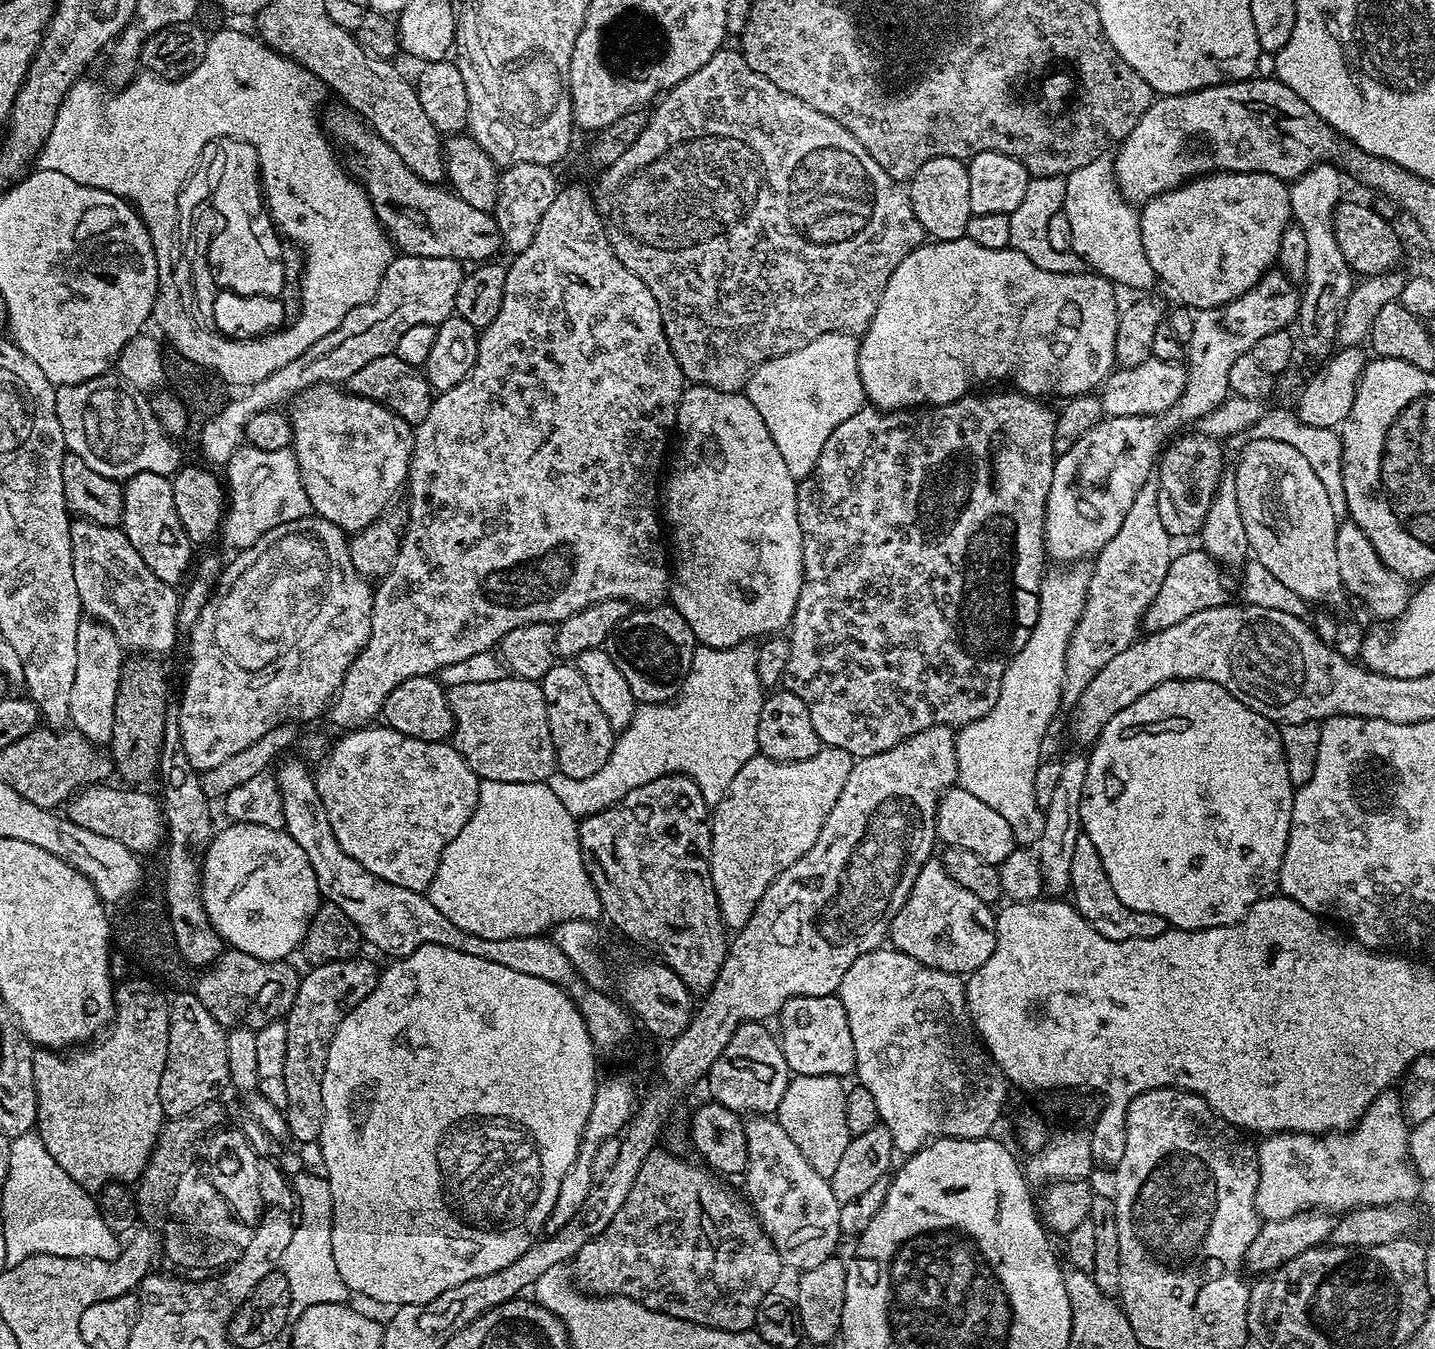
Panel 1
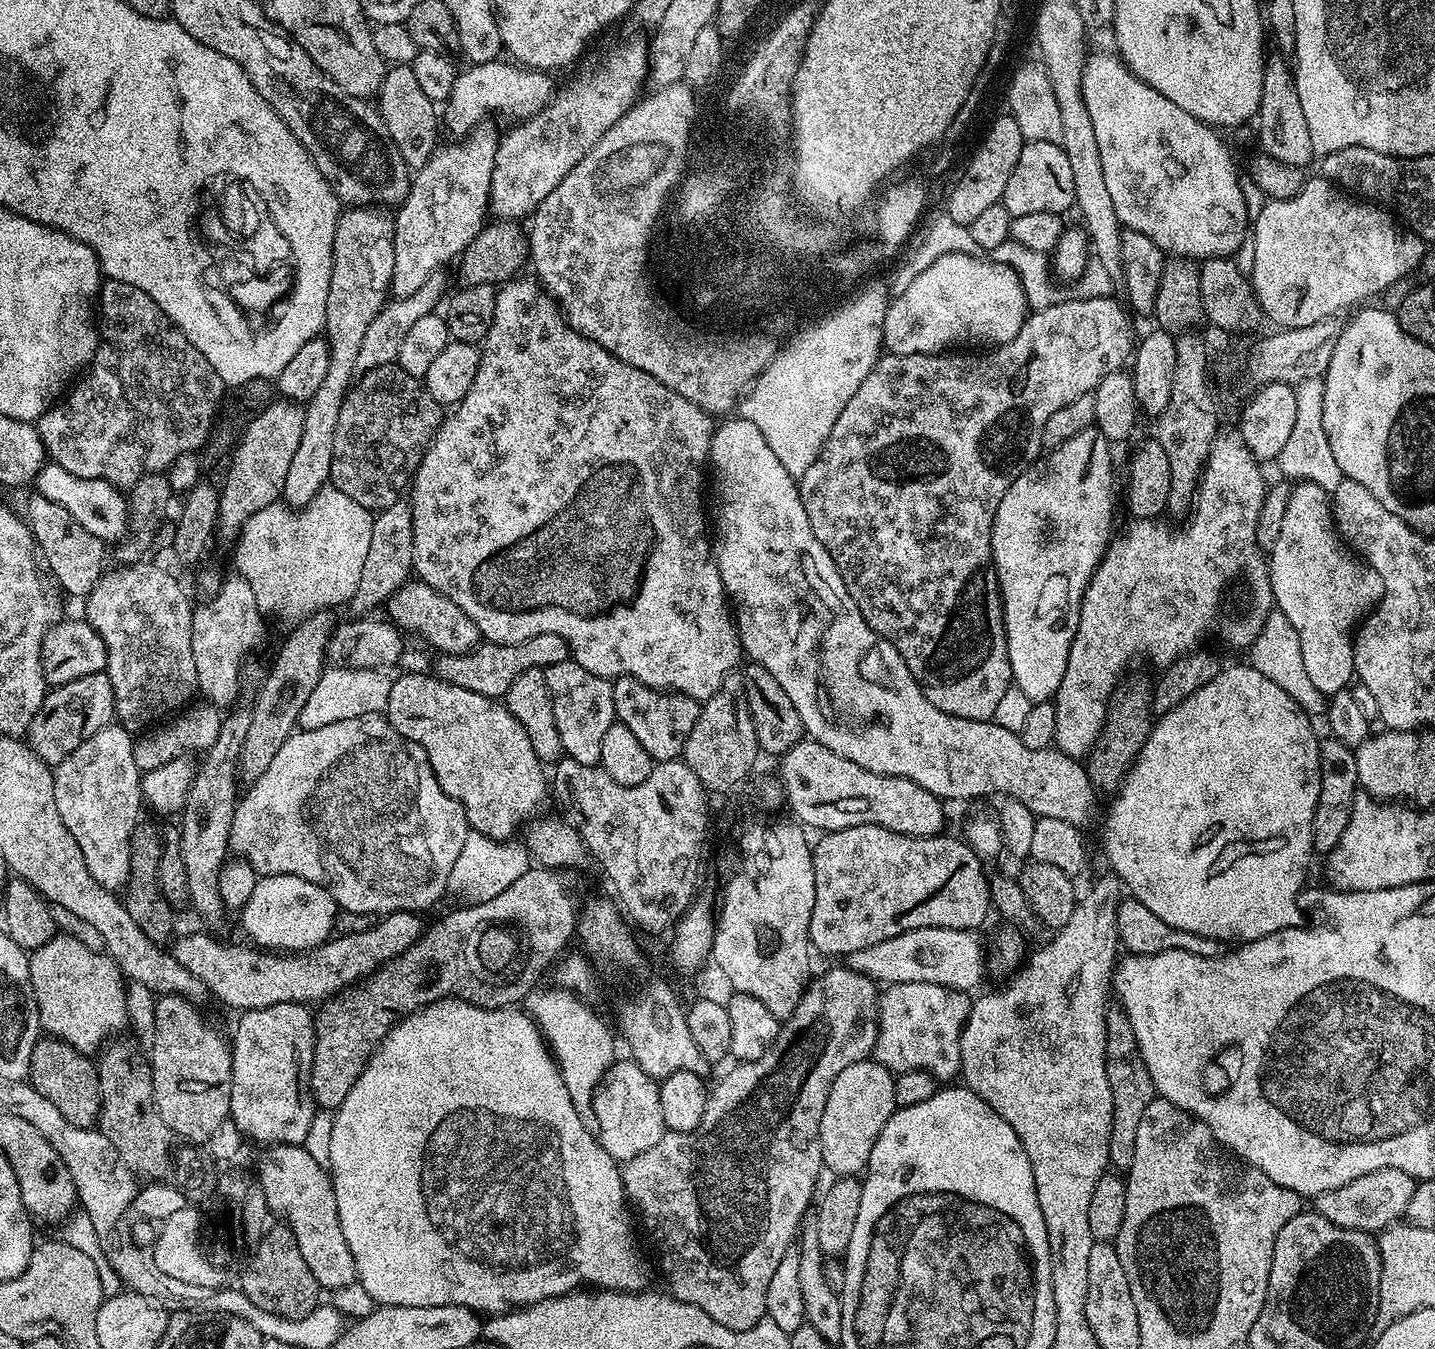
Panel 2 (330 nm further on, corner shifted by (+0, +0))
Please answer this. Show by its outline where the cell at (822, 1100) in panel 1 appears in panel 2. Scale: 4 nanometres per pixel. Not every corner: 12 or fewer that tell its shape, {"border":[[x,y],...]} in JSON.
{"border":[[846,1066],[820,1127],[833,1177],[867,1169],[897,1110],[894,1073]]}

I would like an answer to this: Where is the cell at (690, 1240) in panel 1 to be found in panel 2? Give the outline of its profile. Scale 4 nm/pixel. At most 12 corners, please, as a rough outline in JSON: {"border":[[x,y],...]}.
{"border":[[877,981],[804,989],[694,1130],[622,1164],[675,1300],[765,1319]]}

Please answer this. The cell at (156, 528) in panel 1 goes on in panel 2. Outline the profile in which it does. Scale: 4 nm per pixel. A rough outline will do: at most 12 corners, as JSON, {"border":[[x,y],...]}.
{"border":[[48,462],[39,495],[94,538],[127,536],[128,498],[110,481]]}

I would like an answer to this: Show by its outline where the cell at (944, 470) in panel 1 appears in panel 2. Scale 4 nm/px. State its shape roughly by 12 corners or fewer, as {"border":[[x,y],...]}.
{"border":[[1112,296],[881,355],[798,480],[938,710],[1014,684],[998,502],[1134,351]]}

